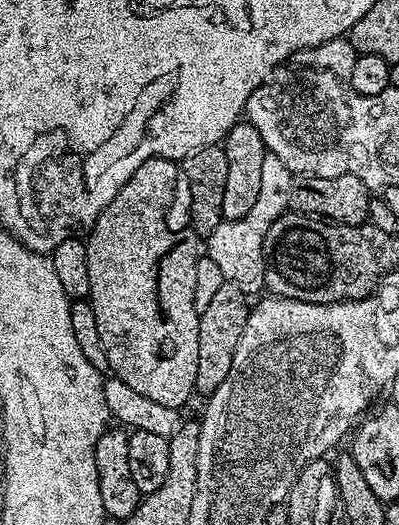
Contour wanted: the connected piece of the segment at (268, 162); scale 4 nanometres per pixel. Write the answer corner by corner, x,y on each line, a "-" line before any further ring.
266,152
263,156
263,172
255,208
251,208
251,212
247,212
243,220
217,226
207,236
207,257
219,264
226,282
238,286
246,296
257,293
260,295
266,289
265,237
271,224
275,224
275,220
279,220
290,209
294,185
293,171
287,168
287,164
283,164
283,160
279,160
279,156

